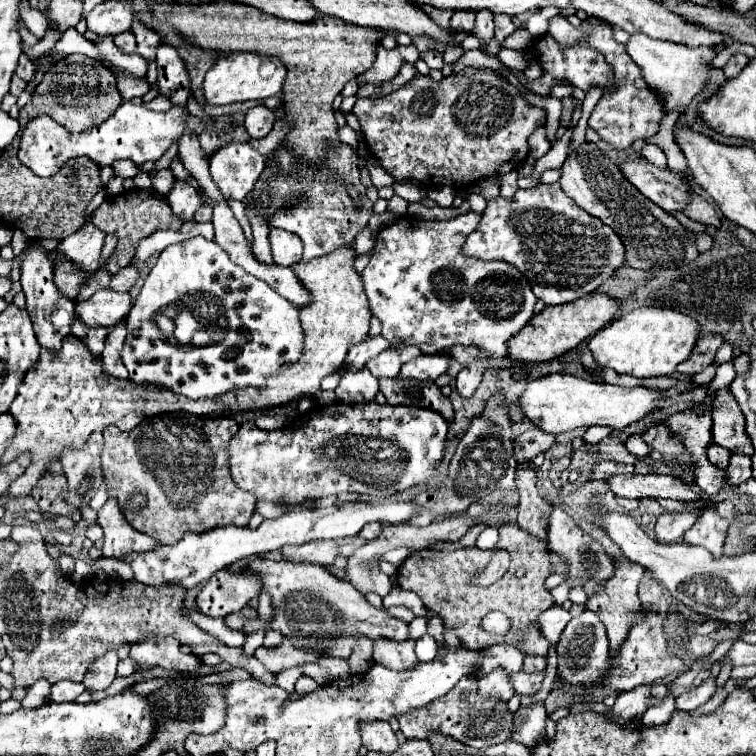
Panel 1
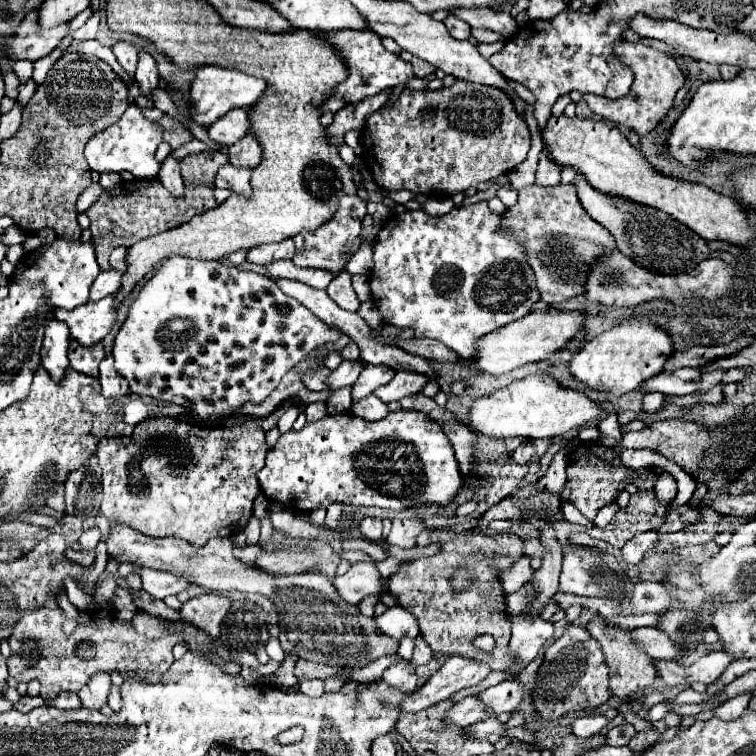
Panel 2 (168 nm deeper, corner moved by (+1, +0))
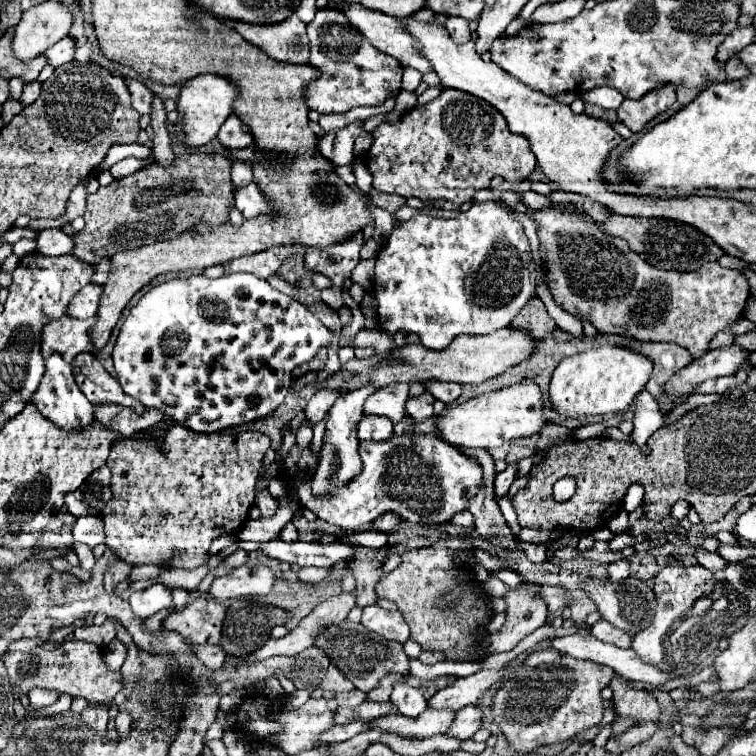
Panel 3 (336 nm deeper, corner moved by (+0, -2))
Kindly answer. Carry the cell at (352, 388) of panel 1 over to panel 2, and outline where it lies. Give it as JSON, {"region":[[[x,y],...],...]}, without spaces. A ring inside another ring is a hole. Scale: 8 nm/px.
{"region":[[[374,394],[358,400],[358,404],[352,402],[352,414],[360,416],[364,420],[372,420],[374,422],[374,420],[384,418],[388,412],[390,412],[388,406],[382,404],[382,400],[378,400],[378,396],[374,396]]]}

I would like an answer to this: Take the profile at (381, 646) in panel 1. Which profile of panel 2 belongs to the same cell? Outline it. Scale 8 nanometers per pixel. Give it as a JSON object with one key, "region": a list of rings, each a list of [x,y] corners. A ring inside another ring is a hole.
{"region":[[[402,660],[402,662],[396,662],[392,664],[384,674],[382,678],[390,684],[390,686],[396,686],[404,692],[414,692],[418,688],[416,684],[416,672],[414,672],[414,664],[410,660]]]}

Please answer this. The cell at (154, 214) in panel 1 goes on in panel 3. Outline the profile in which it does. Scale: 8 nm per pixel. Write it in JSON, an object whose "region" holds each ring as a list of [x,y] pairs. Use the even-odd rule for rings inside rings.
{"region":[[[181,154],[181,156],[177,156],[177,158],[173,160],[171,166],[161,166],[159,162],[153,162],[151,166],[145,166],[145,168],[141,168],[141,170],[137,170],[137,172],[125,176],[125,178],[113,180],[109,186],[101,186],[95,194],[89,194],[89,196],[87,196],[87,212],[83,214],[83,218],[85,218],[85,228],[73,236],[75,246],[73,246],[71,254],[73,254],[75,258],[79,258],[81,262],[95,264],[95,262],[99,262],[101,258],[109,258],[109,256],[113,256],[113,254],[119,252],[119,250],[133,250],[133,248],[139,248],[139,246],[145,246],[145,244],[155,244],[155,242],[159,242],[159,240],[177,238],[177,236],[181,236],[183,232],[193,230],[193,226],[197,226],[197,224],[201,224],[201,222],[205,222],[205,224],[209,224],[209,226],[221,226],[221,224],[229,222],[229,210],[233,208],[233,202],[235,202],[235,198],[233,198],[233,188],[231,188],[231,160],[225,158],[223,154]]]}

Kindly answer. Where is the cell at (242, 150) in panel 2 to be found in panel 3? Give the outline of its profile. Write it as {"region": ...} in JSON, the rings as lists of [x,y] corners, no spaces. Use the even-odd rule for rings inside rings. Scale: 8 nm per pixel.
{"region":[[[235,162],[233,164],[233,170],[231,170],[231,182],[233,182],[233,188],[239,188],[239,186],[247,186],[253,182],[253,170],[251,170],[251,164],[249,162]]]}

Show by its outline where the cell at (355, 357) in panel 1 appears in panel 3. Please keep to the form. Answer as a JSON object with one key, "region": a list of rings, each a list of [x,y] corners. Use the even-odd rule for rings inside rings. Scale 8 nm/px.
{"region":[[[319,390],[319,392],[315,392],[313,398],[307,402],[307,406],[303,410],[305,412],[303,422],[307,422],[309,426],[319,424],[325,418],[331,404],[337,400],[337,396],[339,396],[337,390]]]}

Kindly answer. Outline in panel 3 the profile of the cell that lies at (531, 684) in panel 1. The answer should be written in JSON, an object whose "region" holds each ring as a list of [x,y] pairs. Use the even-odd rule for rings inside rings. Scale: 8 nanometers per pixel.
{"region":[[[467,706],[455,714],[455,720],[451,722],[447,736],[459,738],[459,740],[469,740],[473,734],[481,728],[481,718],[483,718],[483,708],[479,706]]]}

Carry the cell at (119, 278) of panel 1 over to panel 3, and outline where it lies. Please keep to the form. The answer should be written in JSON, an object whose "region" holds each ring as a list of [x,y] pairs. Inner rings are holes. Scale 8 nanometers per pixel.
{"region":[[[99,284],[83,286],[83,290],[79,290],[79,294],[75,294],[75,298],[71,300],[67,314],[71,314],[73,318],[93,318],[99,308],[101,290],[103,290],[103,286],[99,286]]]}

